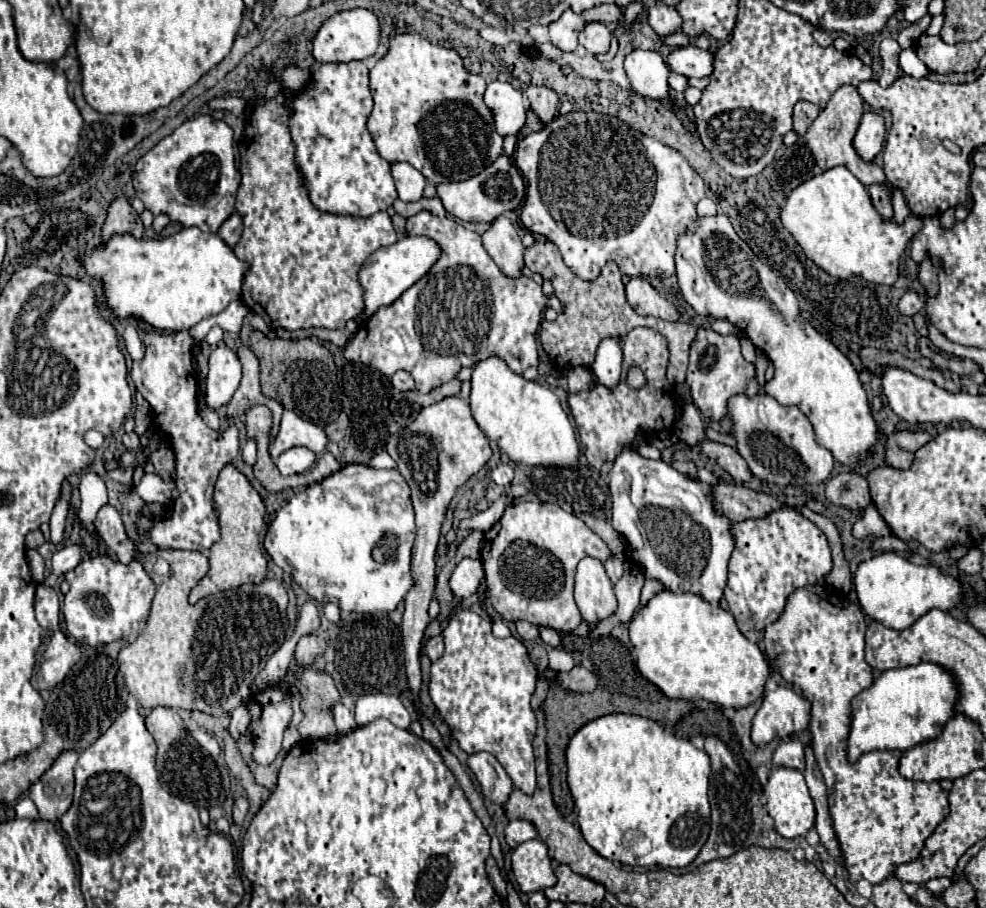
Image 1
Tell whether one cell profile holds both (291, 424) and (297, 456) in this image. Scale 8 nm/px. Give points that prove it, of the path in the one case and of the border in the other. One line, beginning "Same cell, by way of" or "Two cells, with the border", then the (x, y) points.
Two cells, with the border (275, 462), (277, 462), (278, 457), (284, 451), (287, 451), (292, 447), (299, 446), (311, 449), (318, 457)

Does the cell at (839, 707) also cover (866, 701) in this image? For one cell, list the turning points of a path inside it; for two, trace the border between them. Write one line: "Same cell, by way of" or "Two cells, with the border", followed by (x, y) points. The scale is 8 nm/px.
Two cells, with the border (875, 680), (871, 687), (859, 692), (859, 695), (856, 695), (851, 700), (851, 727), (848, 739), (848, 759), (851, 761)

